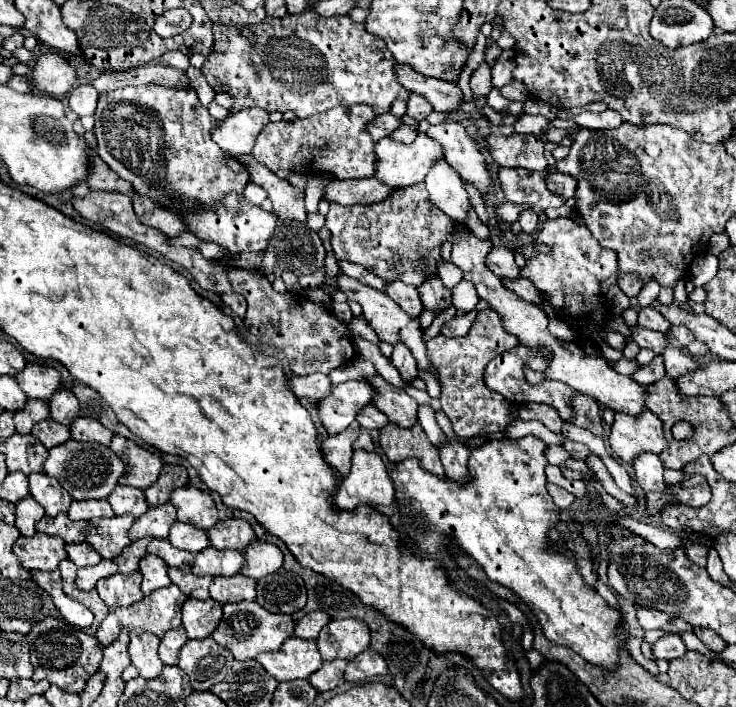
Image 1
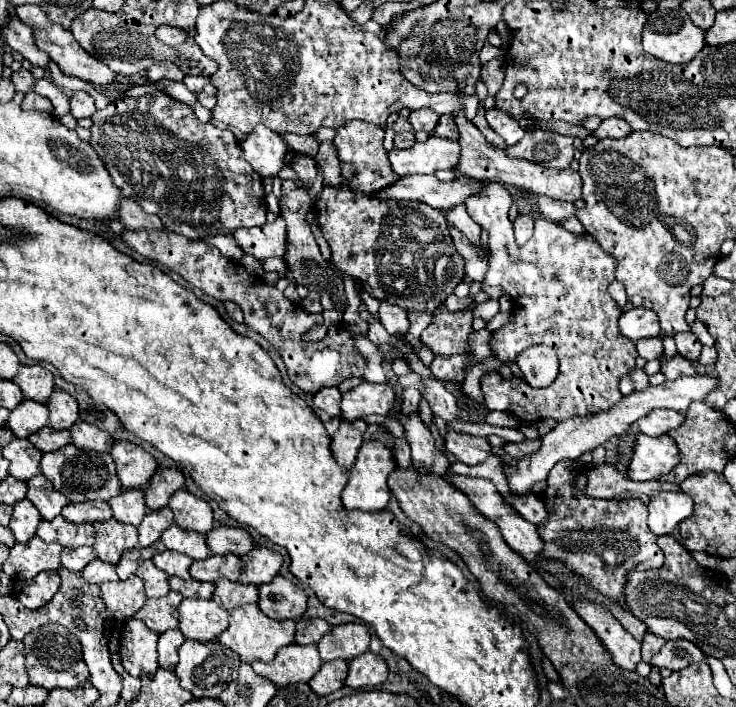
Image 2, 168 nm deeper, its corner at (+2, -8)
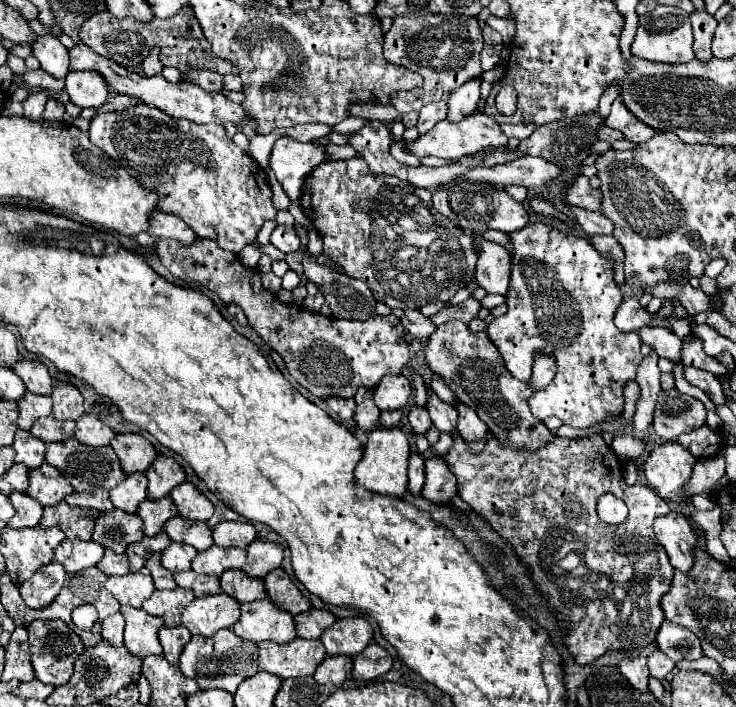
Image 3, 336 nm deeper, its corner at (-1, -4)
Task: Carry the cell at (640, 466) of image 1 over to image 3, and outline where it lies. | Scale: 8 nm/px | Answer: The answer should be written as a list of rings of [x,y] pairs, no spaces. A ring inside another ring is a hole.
[[[672,510],[654,520],[654,534],[668,552],[672,566],[682,572],[688,572],[694,564],[692,548],[698,540],[690,520],[680,510]]]

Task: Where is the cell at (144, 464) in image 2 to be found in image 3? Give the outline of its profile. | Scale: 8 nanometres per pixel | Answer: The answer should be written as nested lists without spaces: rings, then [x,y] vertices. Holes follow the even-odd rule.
[[[118,434],[110,446],[118,454],[124,474],[146,472],[158,456],[154,446],[140,434]]]

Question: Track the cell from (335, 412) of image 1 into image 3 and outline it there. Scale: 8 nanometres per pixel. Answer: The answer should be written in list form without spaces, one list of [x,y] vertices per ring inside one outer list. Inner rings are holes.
[[[402,374],[384,376],[380,384],[372,390],[372,400],[380,410],[400,410],[412,396],[410,380]]]

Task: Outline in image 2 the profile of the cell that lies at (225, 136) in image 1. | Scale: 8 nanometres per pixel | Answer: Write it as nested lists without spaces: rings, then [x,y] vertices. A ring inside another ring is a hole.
[[[259,124],[253,132],[247,134],[247,140],[241,142],[241,150],[243,150],[243,158],[263,178],[277,176],[287,162],[287,154],[291,152],[283,136],[271,132],[263,124]]]

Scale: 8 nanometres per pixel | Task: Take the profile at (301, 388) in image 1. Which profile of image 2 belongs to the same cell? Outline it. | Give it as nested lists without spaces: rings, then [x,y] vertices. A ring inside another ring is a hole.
[[[331,386],[331,388],[321,388],[321,390],[313,396],[313,404],[315,404],[319,410],[327,412],[331,418],[339,418],[339,412],[341,412],[341,408],[339,408],[339,404],[341,404],[341,392],[339,392],[335,386]]]

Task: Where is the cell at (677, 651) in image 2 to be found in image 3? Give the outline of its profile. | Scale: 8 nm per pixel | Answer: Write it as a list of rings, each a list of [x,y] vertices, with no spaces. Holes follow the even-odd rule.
[[[662,624],[658,630],[656,644],[674,662],[702,658],[702,646],[698,636],[678,624]]]

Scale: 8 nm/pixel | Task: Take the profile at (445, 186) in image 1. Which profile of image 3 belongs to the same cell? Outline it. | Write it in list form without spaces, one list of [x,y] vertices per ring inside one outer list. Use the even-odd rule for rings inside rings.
[[[472,234],[478,262],[476,262],[476,282],[490,294],[506,294],[510,278],[510,254],[504,246],[486,240],[480,234]]]

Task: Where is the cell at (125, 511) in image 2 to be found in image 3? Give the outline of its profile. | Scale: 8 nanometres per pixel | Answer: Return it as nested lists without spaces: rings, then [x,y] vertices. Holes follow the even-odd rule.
[[[130,474],[122,484],[118,484],[118,488],[110,490],[110,500],[114,508],[120,508],[128,514],[134,514],[140,502],[144,502],[146,498],[148,498],[148,480],[144,474]]]

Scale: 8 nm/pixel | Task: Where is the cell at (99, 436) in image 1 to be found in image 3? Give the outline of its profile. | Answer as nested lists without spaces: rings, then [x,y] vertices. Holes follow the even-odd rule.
[[[84,414],[76,420],[76,438],[88,446],[106,446],[114,438],[114,430],[98,418]]]

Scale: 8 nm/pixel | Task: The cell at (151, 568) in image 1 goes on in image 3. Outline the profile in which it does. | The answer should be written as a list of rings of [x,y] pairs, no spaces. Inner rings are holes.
[[[154,554],[146,560],[146,568],[150,570],[152,578],[154,578],[154,586],[156,590],[172,590],[176,588],[176,582],[174,582],[174,576],[160,564],[160,554]]]

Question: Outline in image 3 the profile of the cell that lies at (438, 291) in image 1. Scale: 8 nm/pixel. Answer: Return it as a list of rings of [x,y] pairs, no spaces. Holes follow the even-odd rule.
[[[450,320],[438,326],[428,338],[426,362],[432,372],[440,374],[446,380],[460,402],[478,412],[480,420],[504,444],[510,444],[512,448],[534,450],[546,444],[546,440],[554,438],[544,422],[534,418],[528,408],[528,398],[532,396],[528,384],[516,380],[506,370],[502,356],[498,356],[498,350],[490,342],[478,342],[478,336],[470,332],[468,324]]]

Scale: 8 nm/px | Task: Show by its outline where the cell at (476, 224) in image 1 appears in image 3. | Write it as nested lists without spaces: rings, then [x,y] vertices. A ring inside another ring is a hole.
[[[436,190],[436,192],[432,194],[432,204],[434,204],[434,208],[436,208],[442,216],[450,218],[450,220],[458,226],[458,216],[456,216],[456,214],[454,214],[454,210],[450,208],[450,202],[448,202],[448,192],[446,192],[446,190]]]

